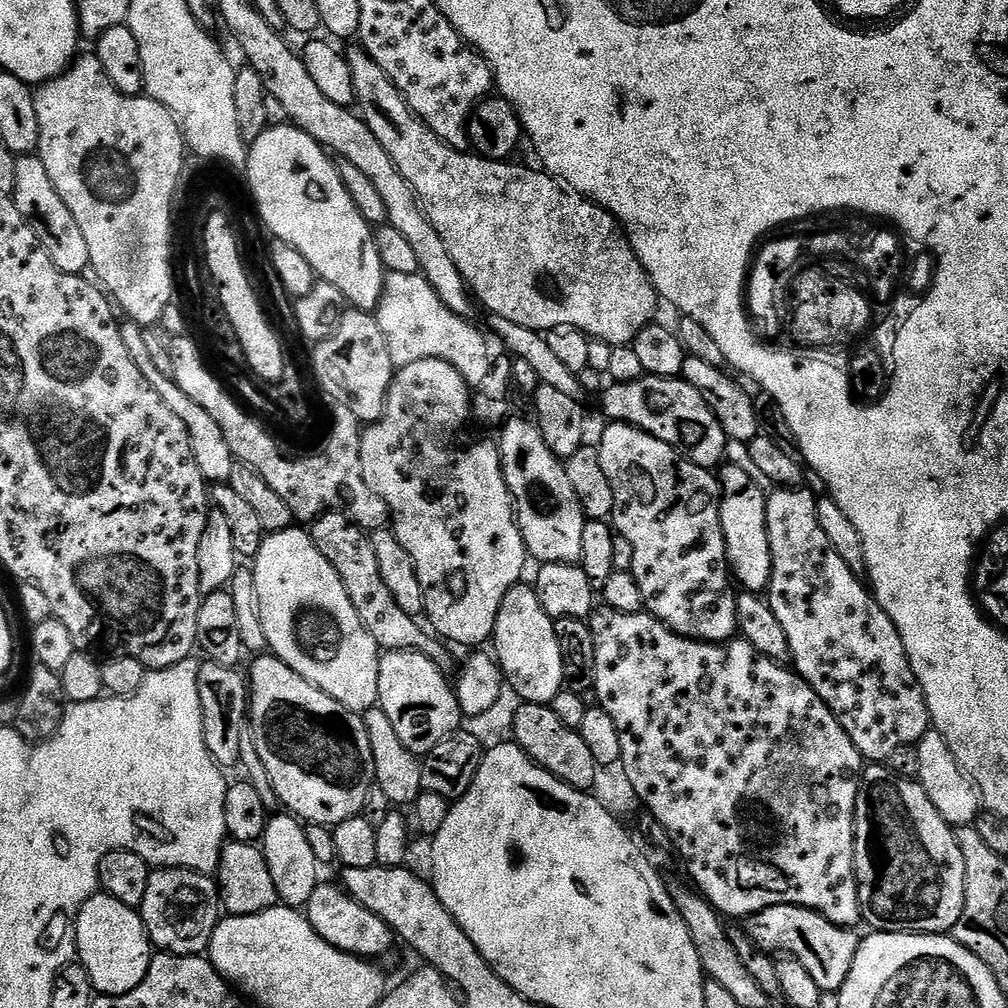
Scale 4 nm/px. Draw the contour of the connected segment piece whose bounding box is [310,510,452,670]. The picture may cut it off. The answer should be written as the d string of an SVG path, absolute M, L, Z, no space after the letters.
M326 511L310 524L310 535L316 541L318 550L338 570L342 578L342 586L346 586L346 594L350 594L350 602L354 602L354 610L358 610L358 618L362 618L362 626L370 630L370 638L381 648L390 652L421 652L431 658L439 668L451 669L452 660L435 635L430 634L427 627L420 628L421 621L417 617L406 614L398 602L394 602L394 594L382 579L382 570L378 570L378 558L374 555L371 535L360 525L352 521L344 512Z

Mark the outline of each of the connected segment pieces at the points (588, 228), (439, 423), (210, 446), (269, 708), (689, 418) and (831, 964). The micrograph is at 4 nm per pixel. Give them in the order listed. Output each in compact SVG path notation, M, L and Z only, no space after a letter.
M353 46L352 49L347 49L346 59L354 78L355 107L358 109L359 116L364 119L366 126L370 126L374 138L378 138L378 142L382 142L386 154L390 154L390 158L394 158L394 166L398 166L402 178L406 178L406 182L410 182L410 186L416 192L416 197L419 198L424 212L430 218L434 230L438 230L438 234L442 234L442 242L446 242L446 250L450 250L450 258L454 258L454 266L458 266L458 270L462 274L462 278L468 283L473 297L483 307L485 304L491 315L506 318L509 322L518 323L519 326L526 326L530 330L541 334L554 326L574 326L578 330L582 330L589 338L601 340L613 346L631 345L637 334L647 324L651 324L657 319L656 304L658 305L658 297L656 288L652 285L652 279L648 277L648 272L638 262L628 237L624 235L624 230L620 227L620 221L611 212L606 211L600 204L594 203L593 200L587 200L582 194L578 194L578 190L574 190L568 184L563 184L555 176L550 176L543 170L535 172L534 169L523 168L520 164L512 164L513 162L503 160L490 160L479 154L467 156L469 154L467 151L450 147L446 142L442 142L442 138L438 138L438 134L431 132L417 118L412 112L412 108L401 96L398 86L394 86L394 82L390 82L390 78L386 78L382 66L375 64L370 58L370 54L366 54L363 48Z
M426 358L420 362L410 362L410 366L405 368L396 368L392 384L388 387L388 399L384 402L384 413L373 424L369 424L363 429L360 437L360 461L370 490L374 490L374 494L378 494L386 502L390 513L391 527L398 540L402 542L402 546L406 546L406 550L414 562L418 582L422 582L424 610L431 631L445 641L453 640L456 644L484 646L484 643L489 643L492 640L492 631L496 625L498 610L502 606L502 598L506 598L506 594L515 584L521 583L523 576L520 575L524 572L524 560L529 559L529 554L528 549L524 547L520 527L516 524L512 495L508 492L508 483L500 465L499 447L493 441L491 444L488 440L480 440L477 444L468 444L467 438L460 436L464 432L464 423L468 420L468 392L470 392L470 386L462 378L462 374L458 374L458 370L454 370L454 366L450 366L450 362Z
M131 322L121 323L120 333L122 342L126 342L126 350L130 350L130 358L134 358L134 366L138 366L138 370L142 370L146 382L150 382L150 386L154 386L154 390L158 394L162 394L162 402L166 402L166 406L170 406L170 410L174 410L174 414L178 414L178 418L182 418L182 426L186 426L186 434L190 434L190 450L194 450L194 462L198 466L198 470L202 470L204 479L209 482L226 482L230 478L230 470L234 470L238 461L233 456L230 446L226 446L226 438L222 434L221 428L218 427L218 422L214 422L214 418L210 418L210 413L202 410L202 406L198 406L198 402L194 402L194 398L182 394L182 390L172 381L172 378L163 375L157 369L156 363L153 363L149 351L146 350L145 340L142 339L143 327L141 325Z
M271 654L258 657L252 664L252 673L249 671L246 679L250 685L250 723L254 730L254 738L258 742L258 754L262 758L262 766L266 766L266 774L270 774L270 782L274 786L276 797L279 798L281 805L291 815L308 824L335 826L347 819L354 819L355 816L361 815L365 811L363 808L368 804L368 795L374 792L376 783L374 753L370 750L370 737L366 735L363 715L342 706L342 702L330 698L330 694L326 694L321 688L314 686L306 678L302 678L302 674L290 670L290 666L286 666L286 662L282 662L278 657Z
M645 374L634 382L609 383L603 389L602 396L604 412L609 416L609 421L641 428L703 468L712 470L725 463L728 435L722 430L718 418L714 418L710 406L706 406L702 394L698 394L698 390L694 390L694 386L682 378Z
M779 904L763 908L743 921L742 927L748 937L773 954L787 954L798 958L802 966L818 982L823 992L839 993L840 987L850 974L850 966L854 966L856 951L860 949L861 937L851 928L843 928L830 922L821 912L814 909L800 908L796 904Z

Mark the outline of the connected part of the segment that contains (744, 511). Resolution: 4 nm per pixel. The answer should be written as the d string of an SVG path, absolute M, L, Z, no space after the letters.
M729 463L719 469L718 483L721 495L720 521L722 534L726 538L731 575L745 593L763 593L772 581L772 555L766 526L768 501L765 489L760 489L761 485L757 481L751 480L744 471L738 470L738 466Z

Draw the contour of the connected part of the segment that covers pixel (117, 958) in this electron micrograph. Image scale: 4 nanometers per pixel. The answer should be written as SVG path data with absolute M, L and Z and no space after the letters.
M107 894L91 896L80 907L76 919L76 951L79 963L90 974L90 982L102 996L121 996L146 978L146 970L154 955L154 945L148 936L139 911Z

